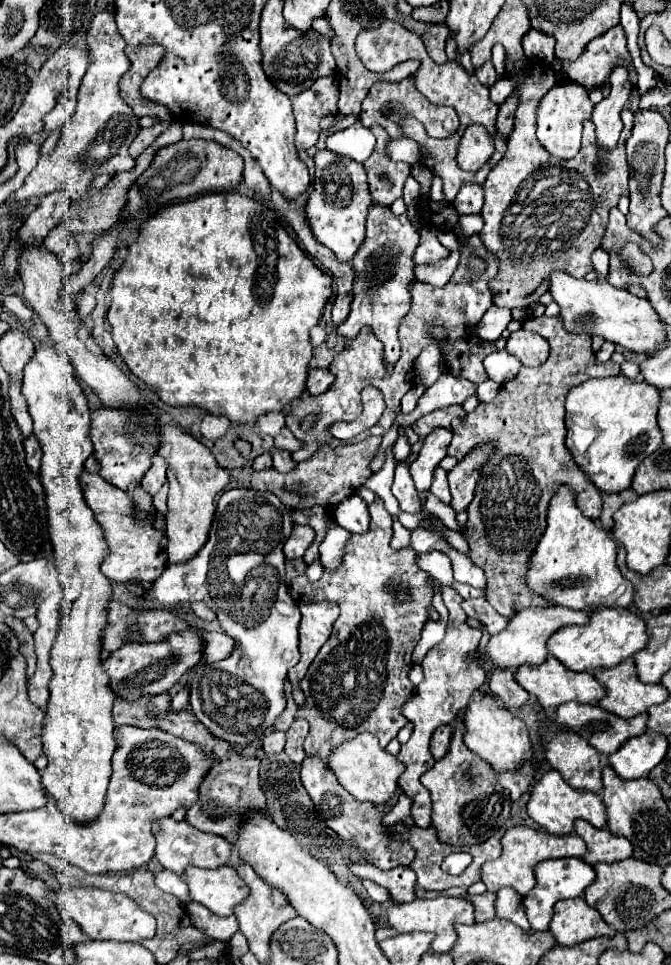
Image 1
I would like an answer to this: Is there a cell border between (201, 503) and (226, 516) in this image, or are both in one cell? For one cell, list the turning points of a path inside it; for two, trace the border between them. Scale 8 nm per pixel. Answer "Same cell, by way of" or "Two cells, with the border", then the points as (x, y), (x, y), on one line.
Two cells, with the border (191, 560), (191, 557), (194, 557), (195, 553), (198, 553), (199, 549), (203, 548), (205, 541), (208, 539), (216, 513), (216, 503)

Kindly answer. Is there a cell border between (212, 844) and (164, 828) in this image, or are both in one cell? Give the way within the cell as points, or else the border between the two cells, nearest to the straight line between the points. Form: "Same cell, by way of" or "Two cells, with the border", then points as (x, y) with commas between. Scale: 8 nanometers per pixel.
Same cell, by way of (205, 842)

